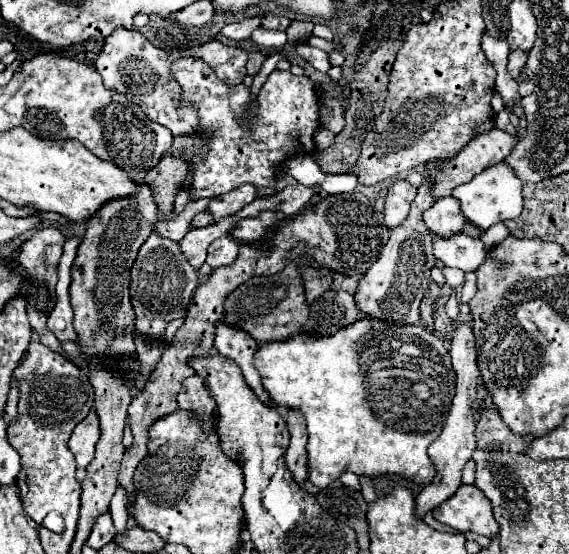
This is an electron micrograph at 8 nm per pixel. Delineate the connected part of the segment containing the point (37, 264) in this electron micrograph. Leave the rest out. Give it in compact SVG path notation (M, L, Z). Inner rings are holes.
M50 225L50 227L42 227L34 237L24 241L16 257L16 261L34 279L46 283L52 303L56 301L56 293L54 293L56 267L62 255L62 247L64 247L64 233L58 227Z

